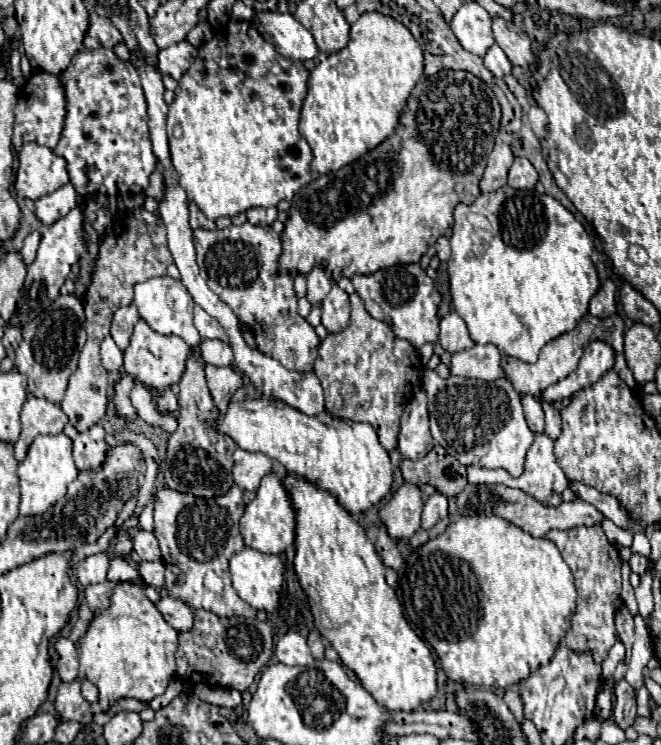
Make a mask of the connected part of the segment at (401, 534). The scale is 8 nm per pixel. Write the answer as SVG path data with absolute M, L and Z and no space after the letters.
M404 483L392 499L380 507L380 521L386 525L388 535L394 541L410 539L420 529L420 513L424 507L424 495L416 485Z

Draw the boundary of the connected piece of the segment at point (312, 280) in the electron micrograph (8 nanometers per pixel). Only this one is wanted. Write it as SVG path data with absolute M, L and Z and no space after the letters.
M316 267L316 271L312 271L308 275L308 293L306 293L306 299L312 307L316 305L322 305L324 297L328 295L332 283L328 283L328 277L324 275L324 269L322 267Z

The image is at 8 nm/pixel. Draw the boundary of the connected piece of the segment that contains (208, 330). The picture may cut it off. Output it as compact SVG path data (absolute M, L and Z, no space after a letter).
M194 307L194 325L200 331L202 339L218 339L230 345L226 329L214 317L210 317L202 307Z

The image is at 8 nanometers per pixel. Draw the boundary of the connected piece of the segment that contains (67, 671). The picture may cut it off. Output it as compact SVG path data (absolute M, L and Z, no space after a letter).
M56 639L54 649L58 653L58 675L62 681L74 681L78 677L78 653L70 639Z

